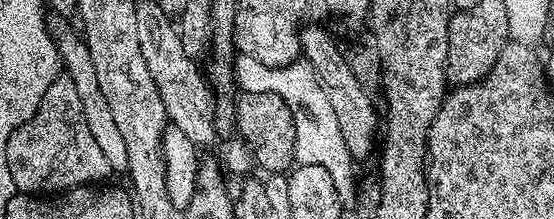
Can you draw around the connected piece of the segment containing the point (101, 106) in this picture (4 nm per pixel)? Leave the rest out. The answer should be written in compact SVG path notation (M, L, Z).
M55 17L49 23L51 36L55 38L59 50L62 70L77 88L77 97L81 97L81 109L85 113L85 123L89 125L89 133L93 133L101 153L105 153L112 172L126 172L129 165L129 152L125 146L125 137L121 137L121 129L117 129L117 121L113 118L113 109L109 109L109 101L105 101L105 93L101 93L97 85L97 72L93 70L93 57L89 57L86 43L83 42L80 32L76 28L74 31L67 22L66 18Z

